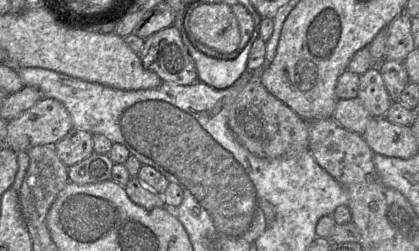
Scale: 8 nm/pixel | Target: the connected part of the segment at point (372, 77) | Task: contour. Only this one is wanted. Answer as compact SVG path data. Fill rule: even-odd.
M371 67L360 75L357 98L372 117L385 116L393 101L378 67Z

